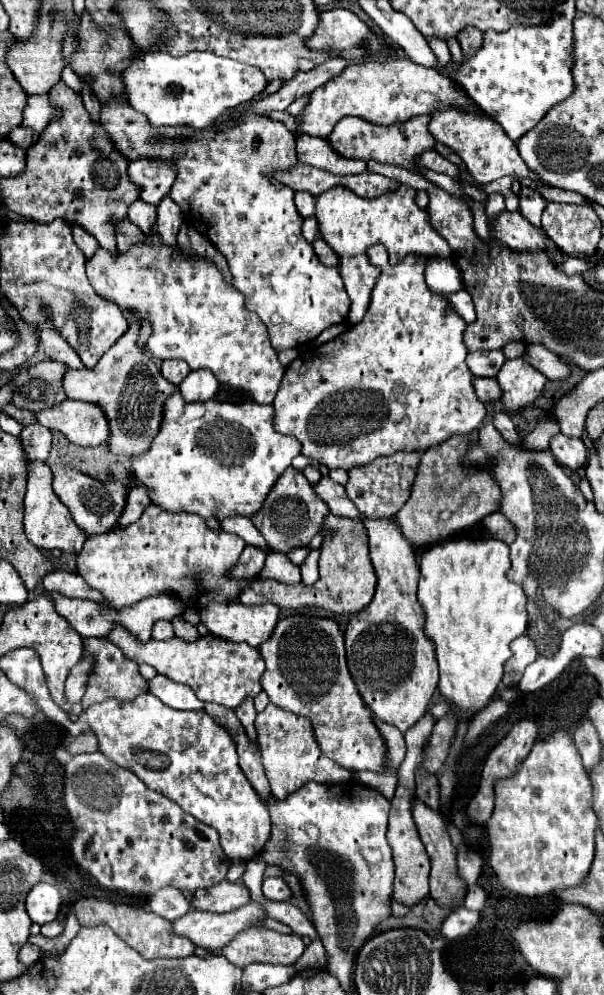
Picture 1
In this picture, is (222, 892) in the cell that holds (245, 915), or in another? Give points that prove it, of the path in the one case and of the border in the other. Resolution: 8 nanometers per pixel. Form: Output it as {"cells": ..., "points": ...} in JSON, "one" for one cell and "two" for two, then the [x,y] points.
{"cells":"two","points":[[193,907],[206,912],[223,914],[237,910],[240,906],[245,906],[245,903],[251,901]]}

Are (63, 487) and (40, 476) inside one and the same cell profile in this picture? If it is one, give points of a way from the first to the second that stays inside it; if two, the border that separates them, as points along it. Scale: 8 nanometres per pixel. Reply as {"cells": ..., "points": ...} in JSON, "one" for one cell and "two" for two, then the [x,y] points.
{"cells":"two","points":[[51,468],[53,493],[68,508],[74,522],[83,530],[85,537],[87,537]]}

